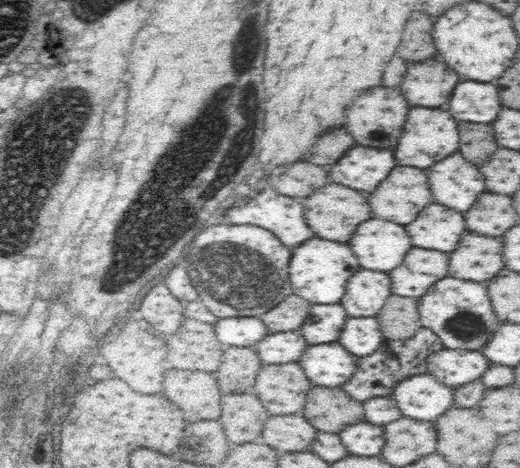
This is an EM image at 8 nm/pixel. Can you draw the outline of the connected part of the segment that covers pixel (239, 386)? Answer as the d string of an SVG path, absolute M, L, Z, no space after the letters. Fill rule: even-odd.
M231 347L223 355L221 369L215 373L223 391L247 391L255 385L261 359L249 347Z

